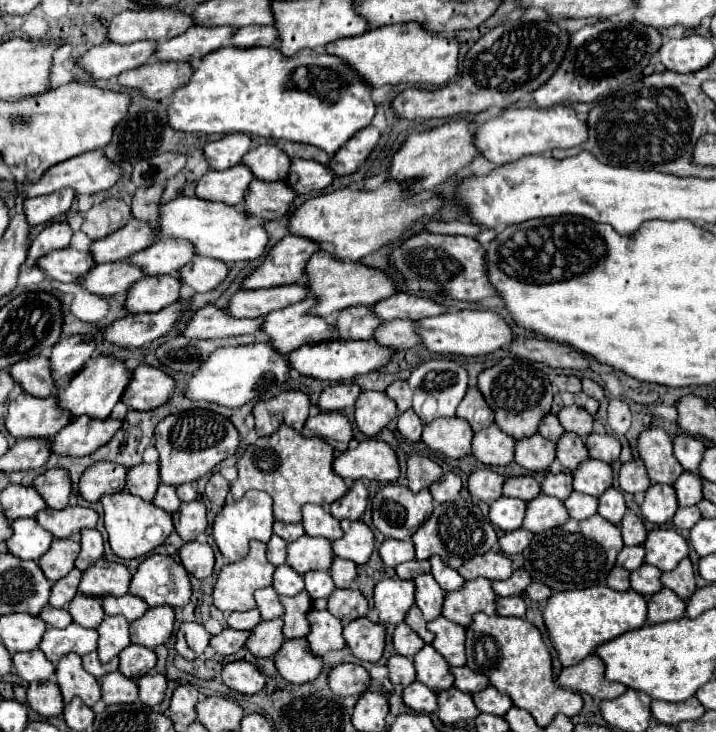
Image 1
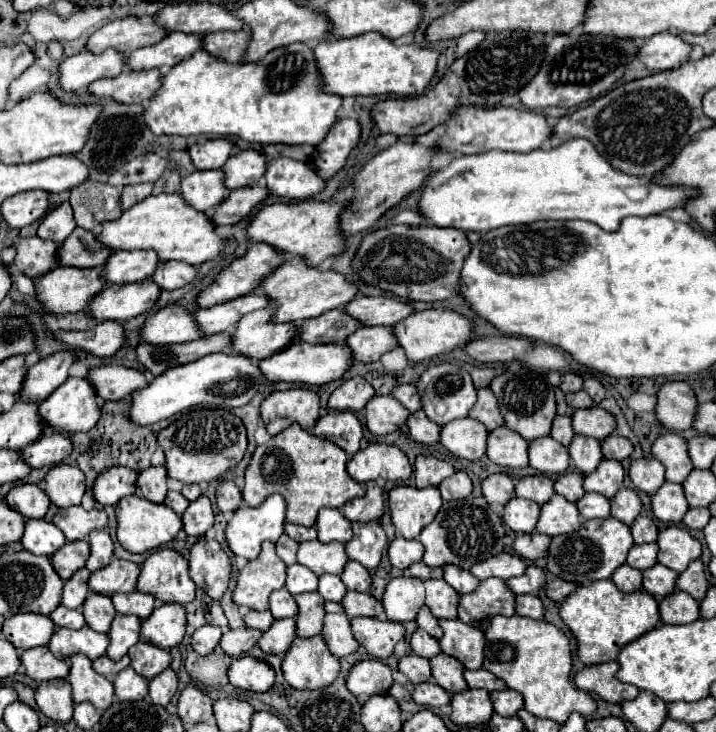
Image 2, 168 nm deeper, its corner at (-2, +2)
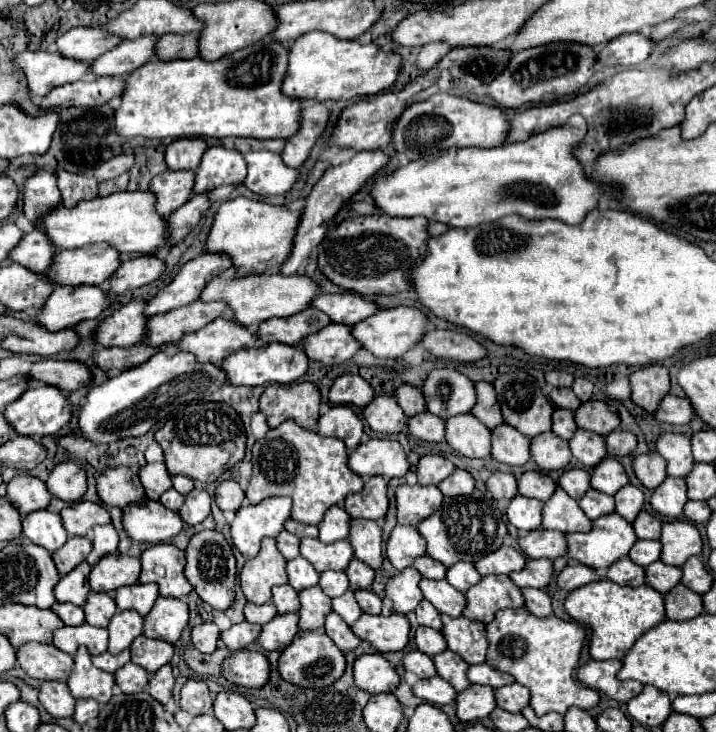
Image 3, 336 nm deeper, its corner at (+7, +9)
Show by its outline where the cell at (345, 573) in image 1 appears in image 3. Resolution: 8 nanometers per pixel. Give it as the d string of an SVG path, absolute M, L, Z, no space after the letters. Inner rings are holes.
M356 557L350 561L346 575L350 579L350 589L354 589L354 591L356 589L368 589L374 583L374 569Z

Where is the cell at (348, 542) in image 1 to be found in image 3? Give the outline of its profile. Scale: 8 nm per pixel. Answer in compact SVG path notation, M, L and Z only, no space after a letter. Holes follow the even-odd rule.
M352 519L348 541L354 547L354 553L360 561L368 563L372 569L382 567L382 529L376 521Z

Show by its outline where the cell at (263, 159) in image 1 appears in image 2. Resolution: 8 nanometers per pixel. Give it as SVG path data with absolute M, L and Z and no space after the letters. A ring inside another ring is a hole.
M253 148L249 150L235 150L233 156L225 164L225 184L235 190L243 186L253 186L257 180L265 176L269 158L263 152Z

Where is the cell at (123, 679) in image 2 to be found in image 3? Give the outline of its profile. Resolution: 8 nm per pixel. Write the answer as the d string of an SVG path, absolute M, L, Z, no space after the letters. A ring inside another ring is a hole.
M126 663L122 669L118 669L116 673L116 685L124 691L124 693L140 693L148 687L148 671L142 669L136 663Z

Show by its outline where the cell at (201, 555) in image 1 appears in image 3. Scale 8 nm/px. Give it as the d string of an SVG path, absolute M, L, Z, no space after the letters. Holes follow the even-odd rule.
M202 531L196 533L186 549L186 577L194 585L194 591L200 595L202 601L212 605L214 609L228 609L234 603L234 585L238 577L236 559L232 547L224 539L220 531Z

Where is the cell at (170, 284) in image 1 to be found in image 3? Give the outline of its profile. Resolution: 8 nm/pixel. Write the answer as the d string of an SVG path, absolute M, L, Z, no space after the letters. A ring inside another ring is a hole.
M78 285L76 289L54 287L50 297L40 307L34 323L48 331L74 327L84 319L96 319L110 305L108 295L100 287Z

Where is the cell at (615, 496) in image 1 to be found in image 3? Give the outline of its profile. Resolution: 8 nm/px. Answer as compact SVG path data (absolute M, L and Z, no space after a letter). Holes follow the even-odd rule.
M634 485L622 487L614 495L614 499L616 499L616 513L620 513L630 523L636 519L636 515L644 507L644 493L638 487L634 487Z

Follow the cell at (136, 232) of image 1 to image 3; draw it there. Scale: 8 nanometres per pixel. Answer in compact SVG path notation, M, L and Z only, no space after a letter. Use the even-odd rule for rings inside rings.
M34 229L20 239L20 243L10 251L8 259L24 265L32 273L44 273L44 269L48 269L48 257L52 257L52 253L58 251L52 249L48 237L44 237L40 229Z

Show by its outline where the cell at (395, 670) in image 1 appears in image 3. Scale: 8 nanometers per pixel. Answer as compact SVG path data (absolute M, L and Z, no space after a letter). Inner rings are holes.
M410 651L404 655L404 669L416 673L420 679L428 679L436 675L436 667L430 655L424 655L422 651Z

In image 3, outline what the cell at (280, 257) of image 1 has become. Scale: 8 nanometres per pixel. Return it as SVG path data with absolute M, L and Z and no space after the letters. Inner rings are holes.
M198 255L196 259L180 267L178 275L172 279L170 285L166 285L156 297L146 301L144 315L152 317L194 303L200 295L200 289L204 289L204 281L210 281L212 277L216 277L216 273L222 273L230 267L232 261L228 261L228 257L224 255Z

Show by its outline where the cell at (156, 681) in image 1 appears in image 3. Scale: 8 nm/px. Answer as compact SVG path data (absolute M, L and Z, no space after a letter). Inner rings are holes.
M164 665L160 667L152 677L150 677L150 685L148 685L148 693L160 701L162 705L166 705L172 699L172 689L174 689L174 673L172 673L172 665Z

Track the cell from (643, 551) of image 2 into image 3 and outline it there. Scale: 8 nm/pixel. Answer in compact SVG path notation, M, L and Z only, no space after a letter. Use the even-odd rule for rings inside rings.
M636 541L636 545L630 549L630 559L636 561L638 565L646 567L654 561L660 559L662 553L662 543L660 541Z

